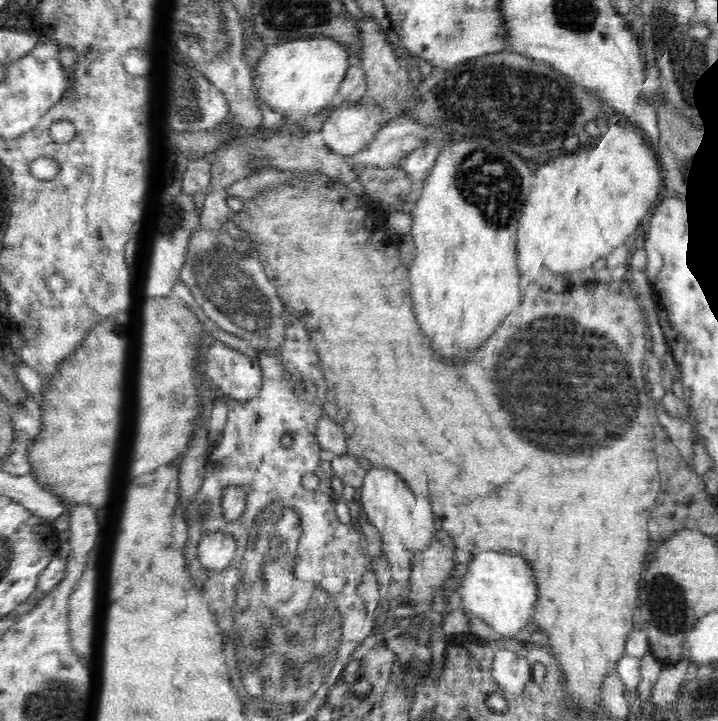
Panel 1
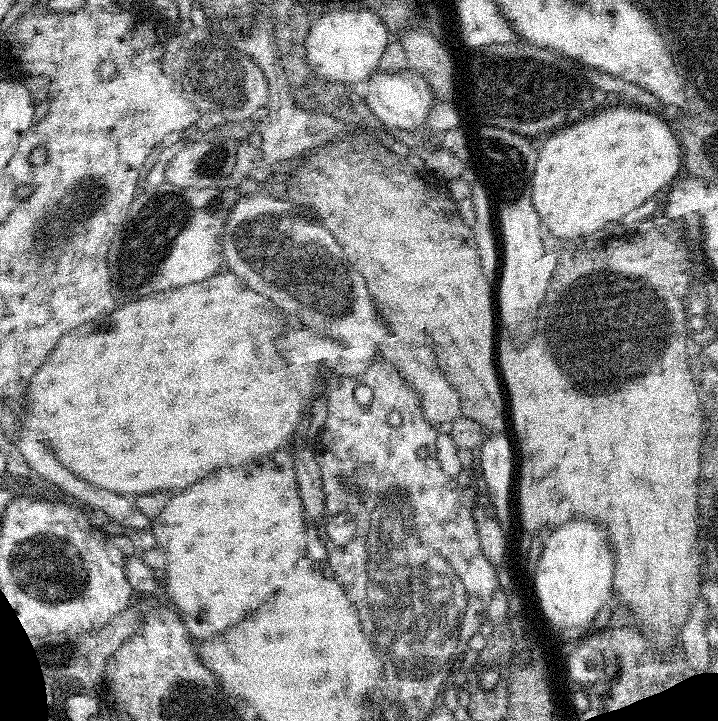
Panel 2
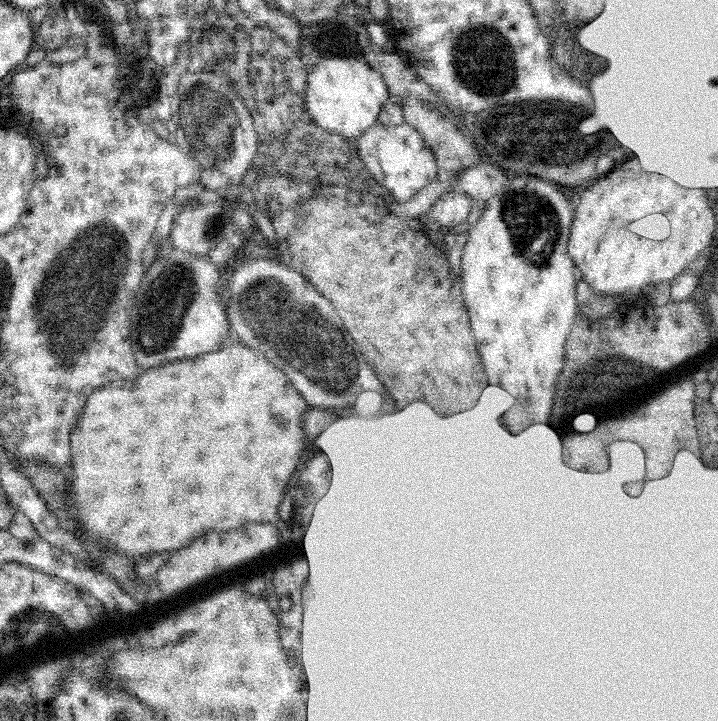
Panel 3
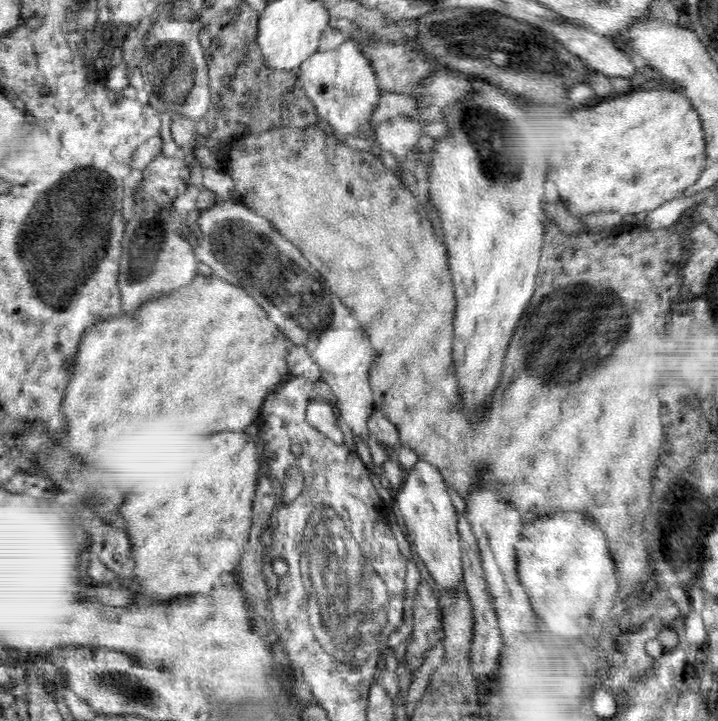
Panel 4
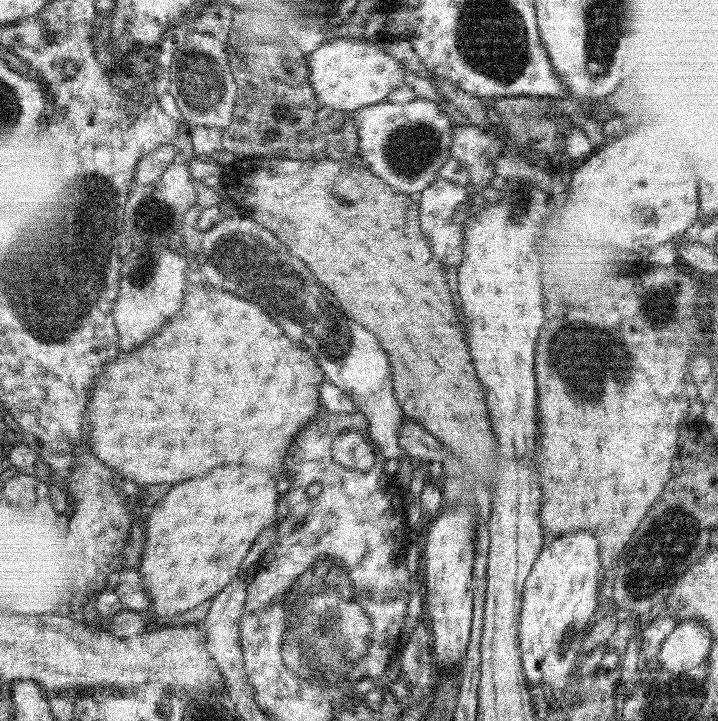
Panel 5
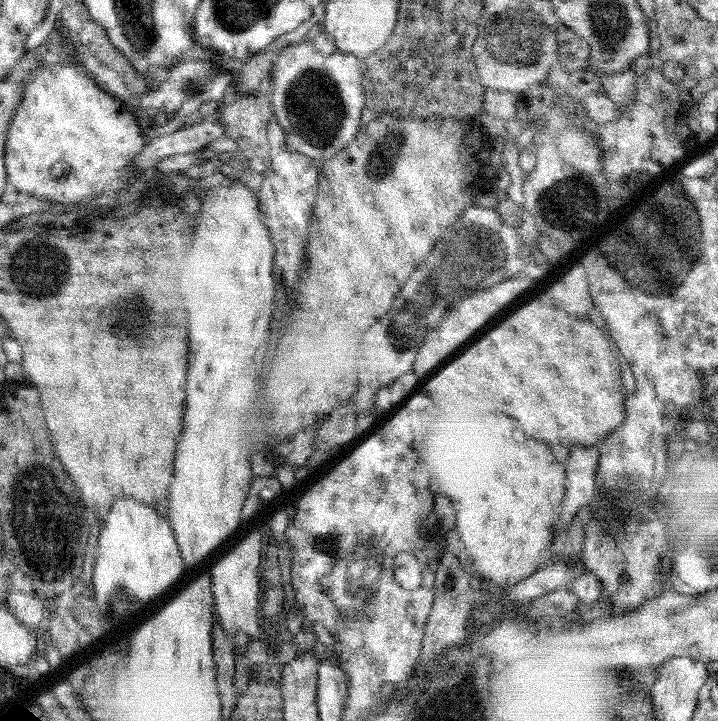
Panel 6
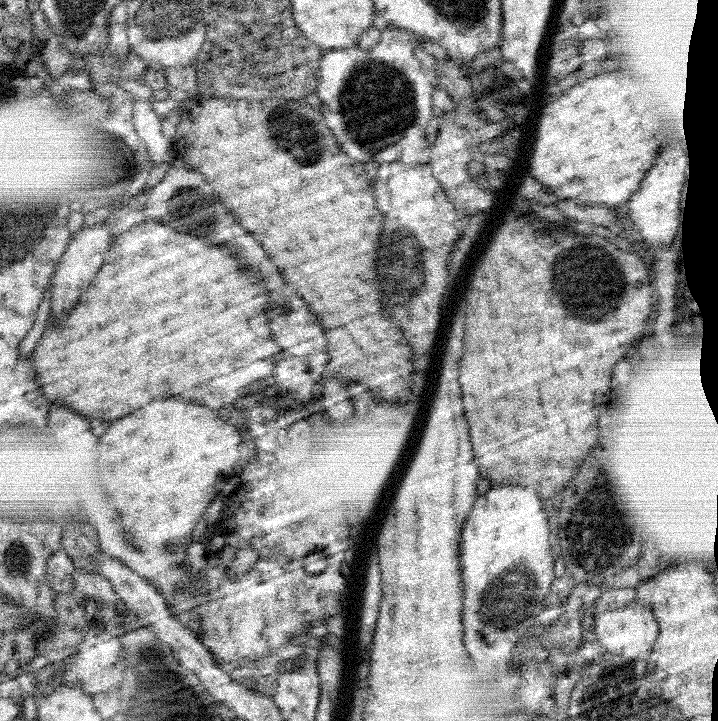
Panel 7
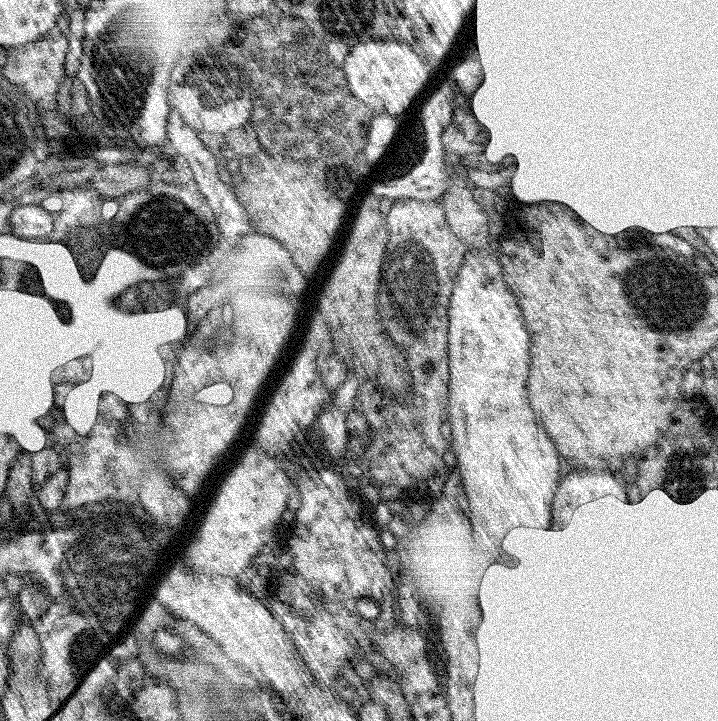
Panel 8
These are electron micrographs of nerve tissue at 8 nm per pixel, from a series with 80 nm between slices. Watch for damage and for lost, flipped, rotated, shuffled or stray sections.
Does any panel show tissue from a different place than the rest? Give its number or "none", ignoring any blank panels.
none

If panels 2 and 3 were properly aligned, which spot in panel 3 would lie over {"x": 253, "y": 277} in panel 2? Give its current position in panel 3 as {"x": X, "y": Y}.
{"x": 267, "y": 353}

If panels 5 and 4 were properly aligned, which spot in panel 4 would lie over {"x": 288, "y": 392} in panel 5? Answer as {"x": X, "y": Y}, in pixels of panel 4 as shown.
{"x": 268, "y": 360}

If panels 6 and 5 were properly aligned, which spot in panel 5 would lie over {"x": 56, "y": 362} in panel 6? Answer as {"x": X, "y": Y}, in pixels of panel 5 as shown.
{"x": 654, "y": 400}

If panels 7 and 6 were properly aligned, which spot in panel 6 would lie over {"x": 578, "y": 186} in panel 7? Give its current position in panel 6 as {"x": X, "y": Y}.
{"x": 60, "y": 174}

